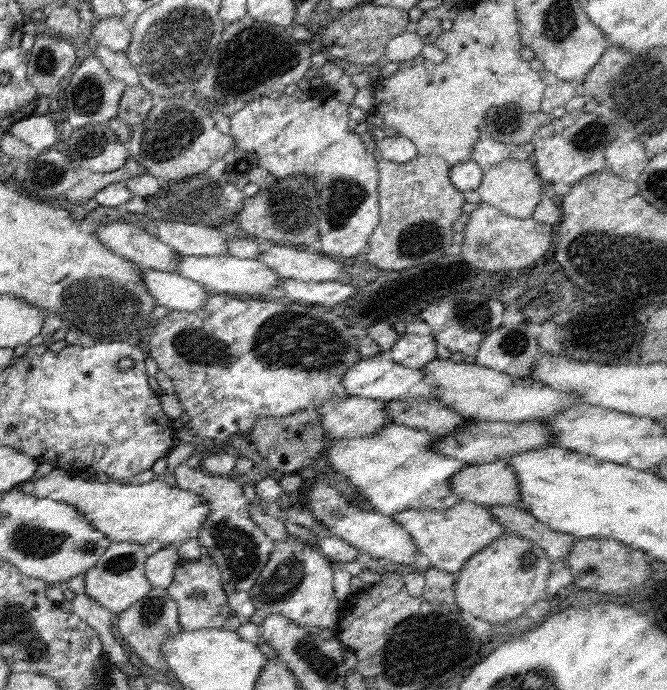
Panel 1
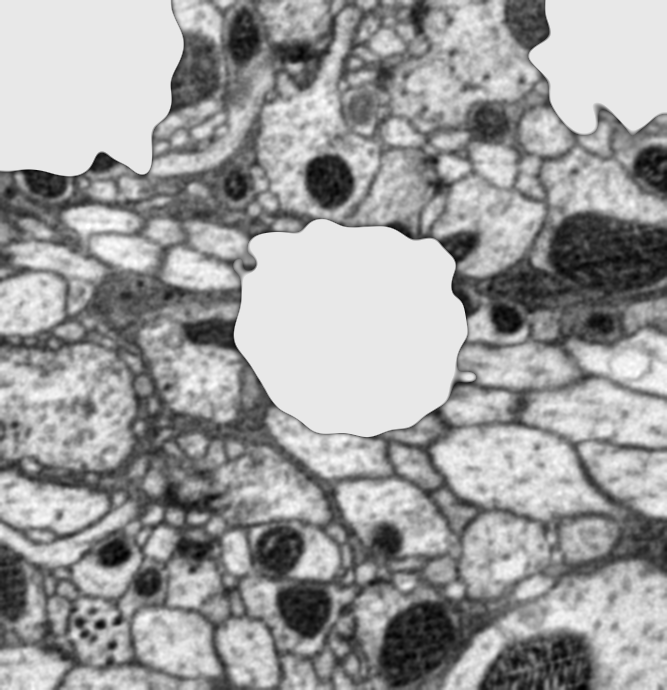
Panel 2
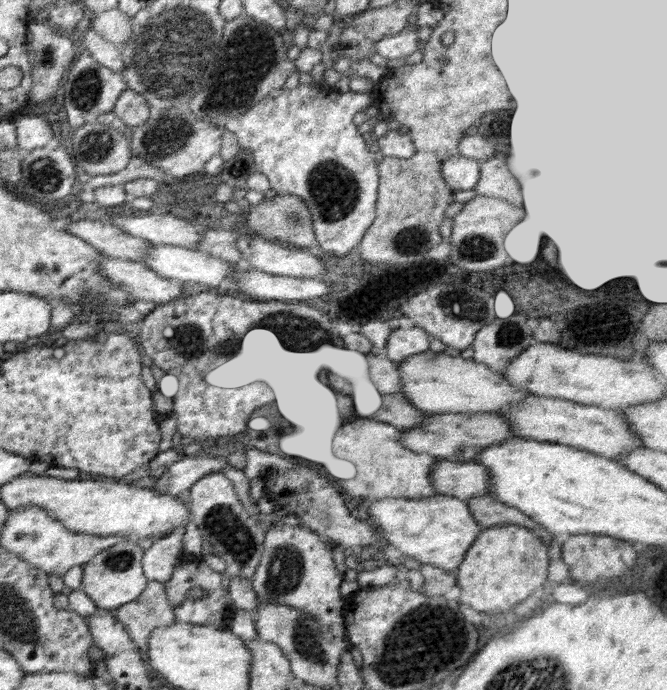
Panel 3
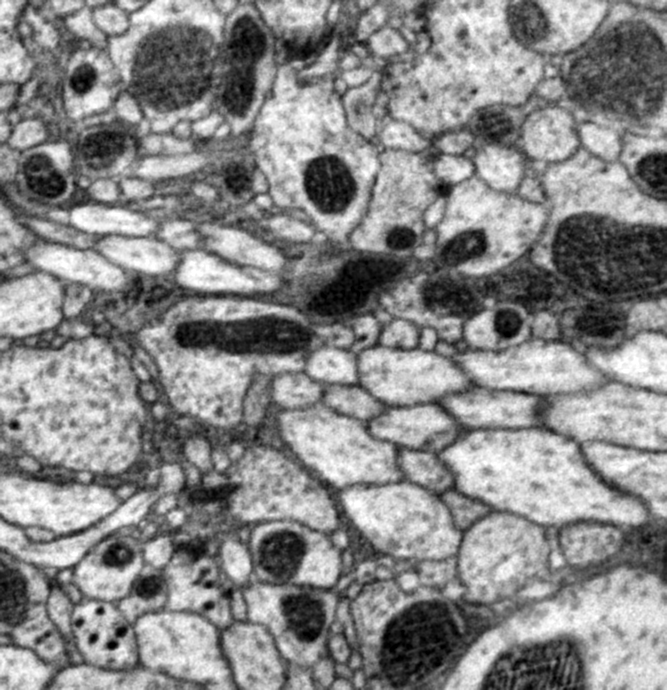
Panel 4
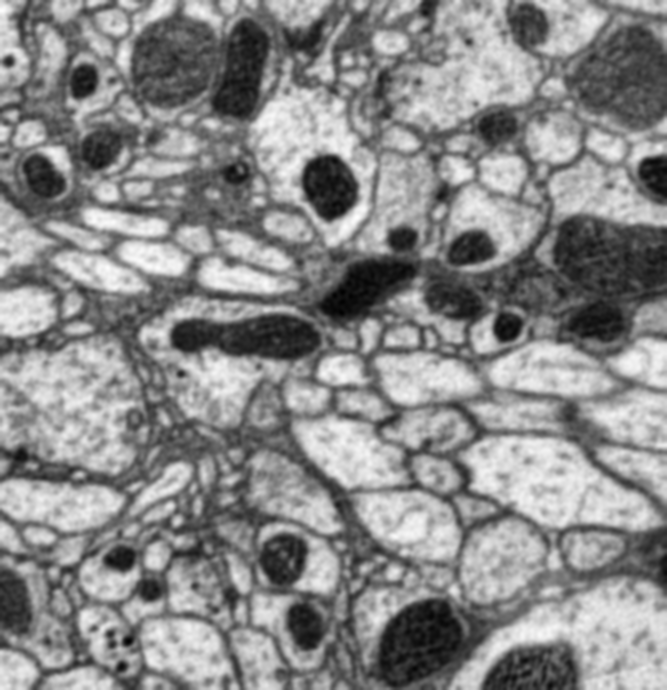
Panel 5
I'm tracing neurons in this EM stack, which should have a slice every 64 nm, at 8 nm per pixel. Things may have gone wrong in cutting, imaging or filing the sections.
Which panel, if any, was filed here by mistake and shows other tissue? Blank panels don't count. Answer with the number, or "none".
none

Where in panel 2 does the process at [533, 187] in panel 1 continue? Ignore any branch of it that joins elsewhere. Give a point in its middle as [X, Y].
[500, 165]

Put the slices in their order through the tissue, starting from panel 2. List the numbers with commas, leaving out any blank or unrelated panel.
2, 4, 5, 3, 1

